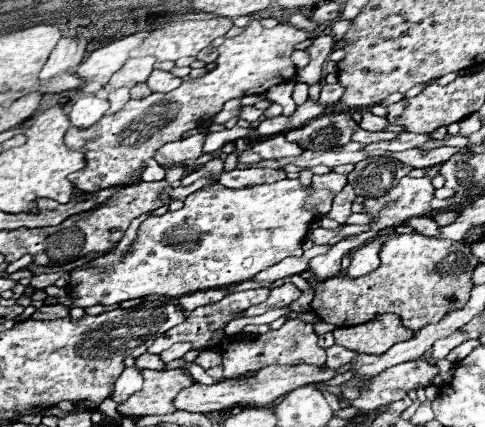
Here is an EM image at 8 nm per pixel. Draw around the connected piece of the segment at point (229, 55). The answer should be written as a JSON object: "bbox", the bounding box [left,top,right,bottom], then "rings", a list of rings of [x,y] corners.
{"bbox":[65,20,309,192],"rings":[[[251,20],[241,34],[227,38],[217,48],[219,56],[215,60],[215,70],[207,72],[203,78],[185,80],[179,88],[167,94],[151,94],[141,100],[129,100],[123,110],[101,118],[91,128],[79,130],[71,126],[65,134],[65,144],[73,150],[81,150],[87,166],[75,174],[69,174],[69,180],[83,192],[99,192],[103,188],[127,186],[129,182],[135,182],[163,144],[181,140],[185,132],[207,124],[227,100],[265,94],[273,84],[291,80],[297,72],[295,64],[291,62],[291,54],[295,52],[295,46],[307,38],[309,32],[291,24],[265,28],[259,20]]]}

